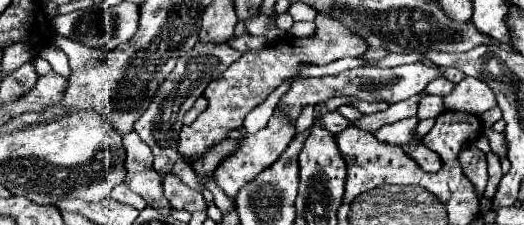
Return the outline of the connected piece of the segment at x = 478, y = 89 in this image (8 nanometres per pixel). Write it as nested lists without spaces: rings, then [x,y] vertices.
[[[465,77],[447,97],[443,97],[443,105],[447,111],[467,111],[473,115],[481,115],[487,109],[495,107],[497,102],[485,81]]]

